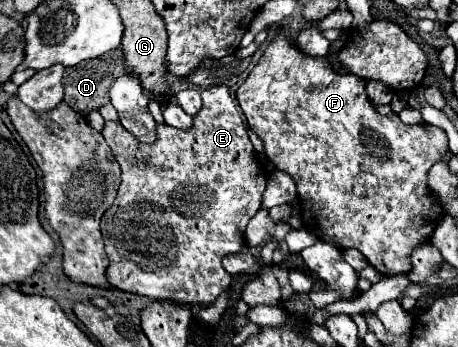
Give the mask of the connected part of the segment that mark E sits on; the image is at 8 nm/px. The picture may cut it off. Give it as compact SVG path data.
M226 86L208 88L208 90L202 92L202 100L204 100L202 110L194 116L194 126L190 130L178 130L178 128L172 128L172 126L166 126L166 124L158 124L158 140L152 142L152 144L140 144L120 124L106 122L106 126L104 126L102 136L108 142L112 154L114 154L114 158L120 164L120 170L122 170L122 182L120 182L116 200L114 200L114 204L102 216L102 236L104 236L104 244L106 244L106 254L110 258L108 280L118 290L140 294L140 296L148 296L148 298L156 298L156 300L170 298L170 300L182 302L182 304L202 304L202 306L208 306L208 304L214 304L216 298L224 290L230 288L232 276L222 268L222 258L228 256L228 254L232 254L232 252L240 252L240 248L246 244L244 230L246 230L246 224L250 222L250 218L262 206L262 194L266 190L268 178L266 178L266 172L260 170L260 164L256 162L256 152L252 148L252 142L248 140L248 132L246 132L244 120L240 116L238 106L234 104L228 88Z

